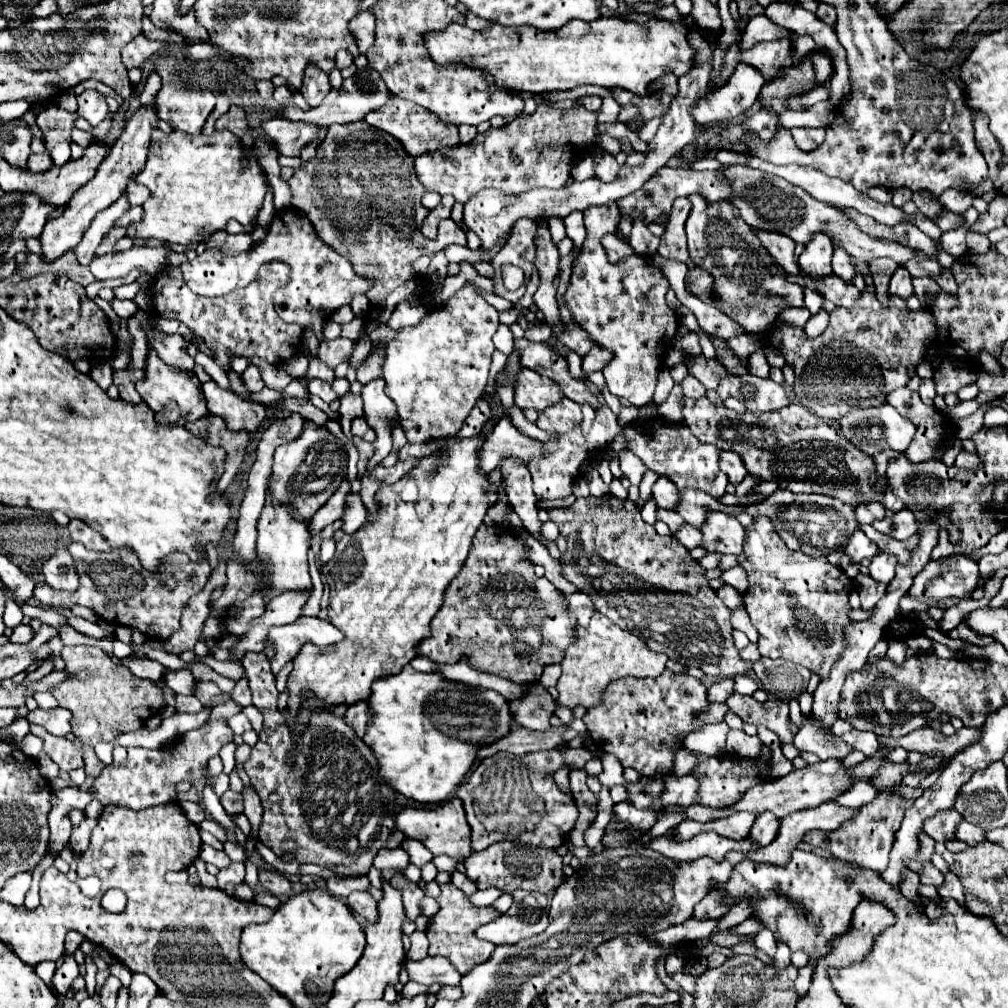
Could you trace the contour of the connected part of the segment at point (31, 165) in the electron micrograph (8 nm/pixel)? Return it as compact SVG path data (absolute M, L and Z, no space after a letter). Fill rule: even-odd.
M45 152L45 154L31 154L29 160L27 160L27 168L29 168L31 172L45 172L45 170L49 170L51 166L53 166L53 160L49 158L47 152Z

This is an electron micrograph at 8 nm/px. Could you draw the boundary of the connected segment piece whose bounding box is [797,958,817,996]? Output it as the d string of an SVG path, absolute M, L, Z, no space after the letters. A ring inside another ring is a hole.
M811 958L809 966L801 968L799 970L799 976L797 976L797 994L799 996L805 996L805 992L809 990L809 980L811 980L811 974L813 974L813 968L815 968L815 958Z

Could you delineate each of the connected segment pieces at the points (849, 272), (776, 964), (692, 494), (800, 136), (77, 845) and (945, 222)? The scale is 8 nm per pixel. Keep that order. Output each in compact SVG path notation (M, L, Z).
M835 246L835 254L833 254L833 272L837 276L841 276L843 280L851 282L851 276L853 276L853 266L849 264L849 254L841 248L841 246Z
M779 944L777 946L777 954L773 956L773 968L787 968L791 964L791 952L789 952L789 948L787 946L783 946L783 944Z
M681 490L679 492L679 504L677 504L677 512L681 514L681 518L699 528L705 520L705 492L701 490Z
M791 128L791 136L801 150L811 152L823 142L825 128Z
M83 818L83 822L79 826L73 826L73 834L71 834L71 848L75 852L83 852L89 844L89 838L91 838L91 828L95 826L97 822L93 818Z
M945 210L935 224L937 224L941 230L947 232L947 230L953 230L955 226L963 226L963 218L957 216L957 214L953 214L953 212L949 212L949 210Z

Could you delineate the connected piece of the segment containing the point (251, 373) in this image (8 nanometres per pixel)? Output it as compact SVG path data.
M249 366L249 368L245 370L243 382L245 382L245 386L247 386L251 392L261 392L261 390L265 388L265 382L263 382L261 372L259 372L257 366Z

